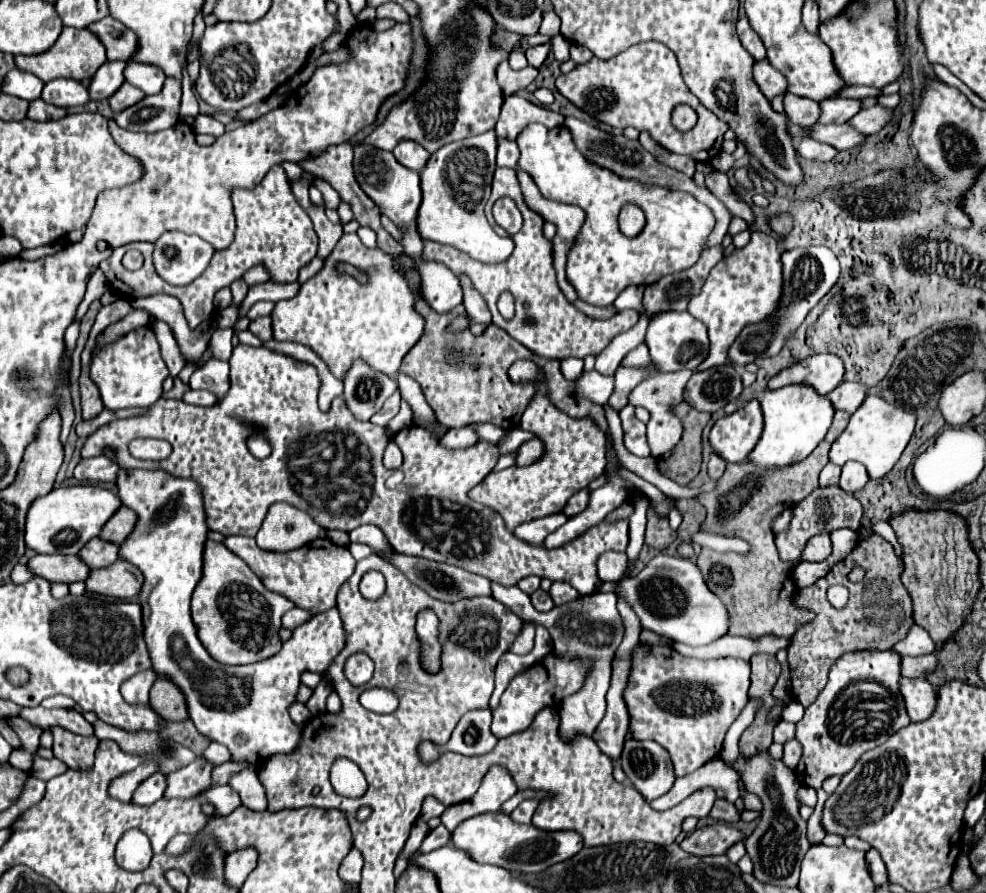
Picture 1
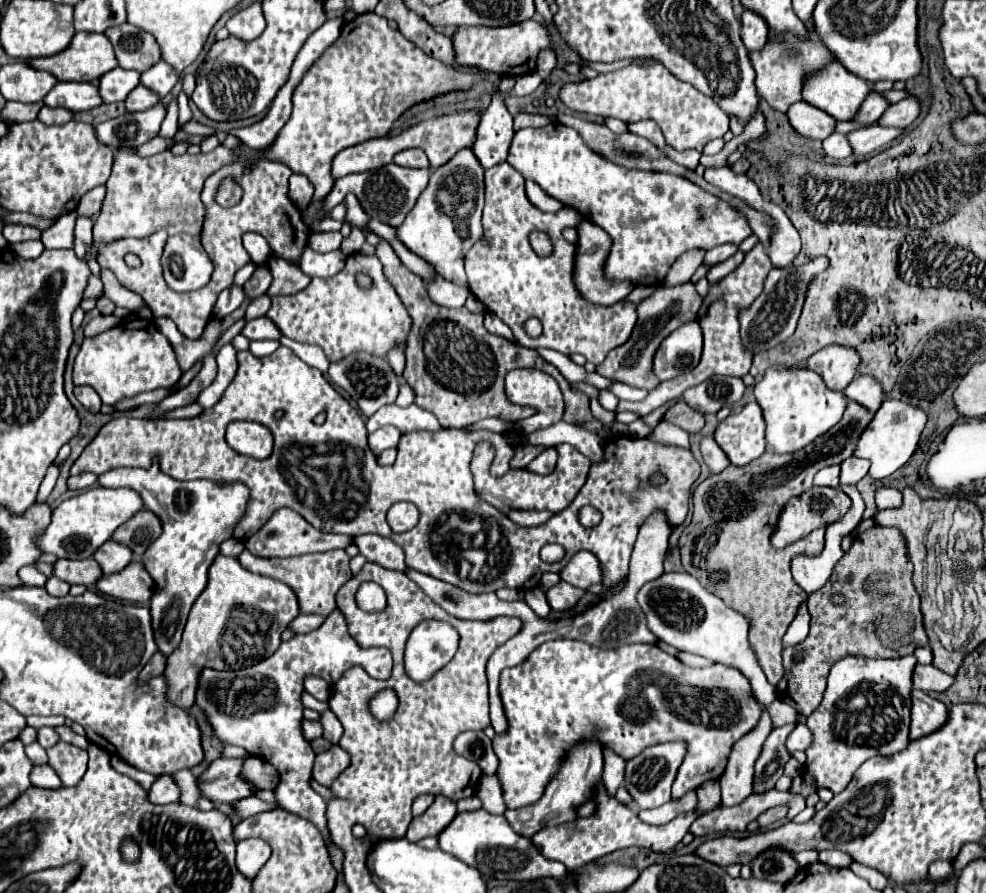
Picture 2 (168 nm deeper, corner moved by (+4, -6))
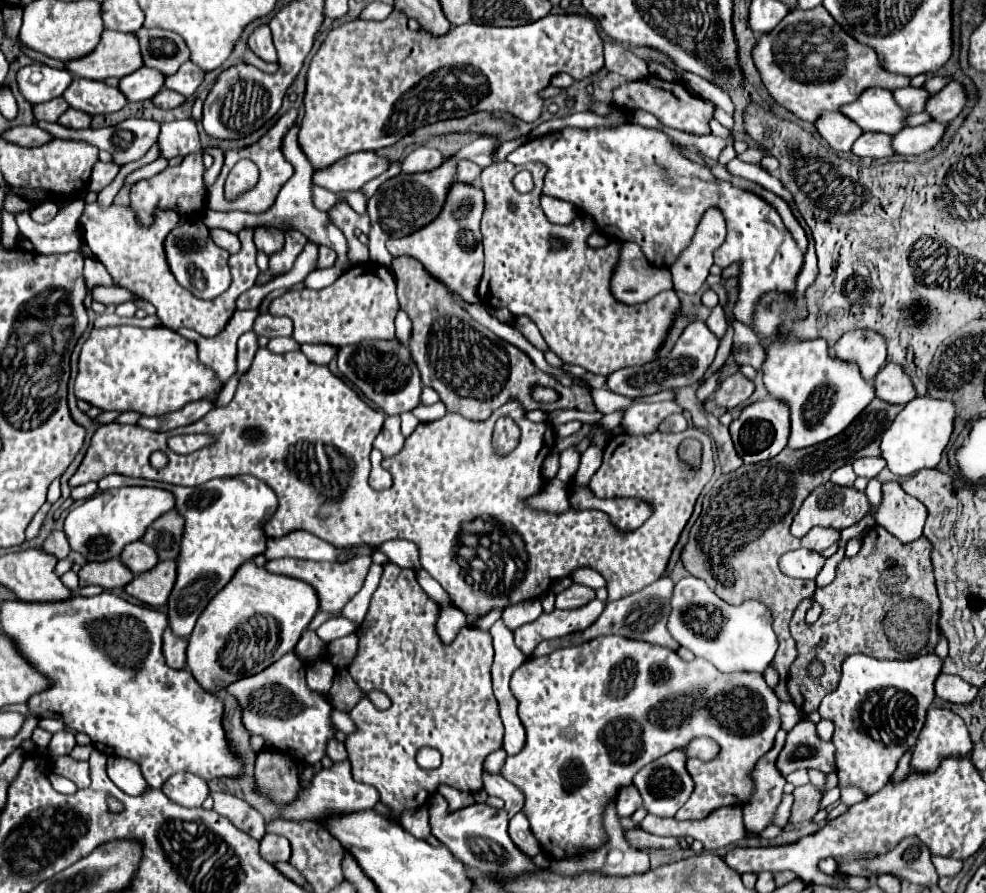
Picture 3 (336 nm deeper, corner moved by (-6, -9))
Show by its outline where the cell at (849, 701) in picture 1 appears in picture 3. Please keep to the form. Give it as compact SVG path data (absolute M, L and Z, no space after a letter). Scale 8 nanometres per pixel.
M932 653L908 661L880 661L868 655L850 655L842 663L842 677L838 689L826 695L818 707L824 719L834 723L832 743L836 745L836 767L840 785L858 785L866 793L876 793L886 785L898 765L898 757L914 747L918 733L926 721L926 711L934 701L934 681L942 671L942 659Z

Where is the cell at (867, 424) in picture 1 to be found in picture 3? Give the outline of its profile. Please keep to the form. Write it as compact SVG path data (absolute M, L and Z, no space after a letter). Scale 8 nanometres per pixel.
M916 397L906 403L902 413L894 419L890 429L882 435L882 457L888 469L898 477L910 477L924 467L936 467L942 459L946 445L950 443L954 431L956 409L952 401L940 401L932 397Z

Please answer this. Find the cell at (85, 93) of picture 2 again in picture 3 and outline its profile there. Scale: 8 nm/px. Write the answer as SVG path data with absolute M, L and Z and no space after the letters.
M76 77L70 83L70 87L62 97L70 103L70 107L84 111L88 115L114 113L116 109L122 109L126 105L126 97L118 87L110 87L104 81L92 81L80 77Z

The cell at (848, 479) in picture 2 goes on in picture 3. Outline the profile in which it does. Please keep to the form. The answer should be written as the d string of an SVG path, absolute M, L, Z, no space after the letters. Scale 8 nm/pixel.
M862 457L862 459L854 461L852 465L854 465L856 475L872 479L872 477L876 477L886 467L886 461L882 457Z

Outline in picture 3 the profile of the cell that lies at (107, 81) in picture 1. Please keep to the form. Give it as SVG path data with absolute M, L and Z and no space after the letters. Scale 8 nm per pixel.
M142 67L136 73L120 79L120 89L128 101L146 101L152 99L164 87L164 73L158 69Z

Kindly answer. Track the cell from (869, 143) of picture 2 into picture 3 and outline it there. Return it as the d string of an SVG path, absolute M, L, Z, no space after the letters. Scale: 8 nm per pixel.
M930 121L926 125L918 127L906 127L902 133L894 135L894 149L898 155L922 155L926 151L932 151L946 131L948 123Z

